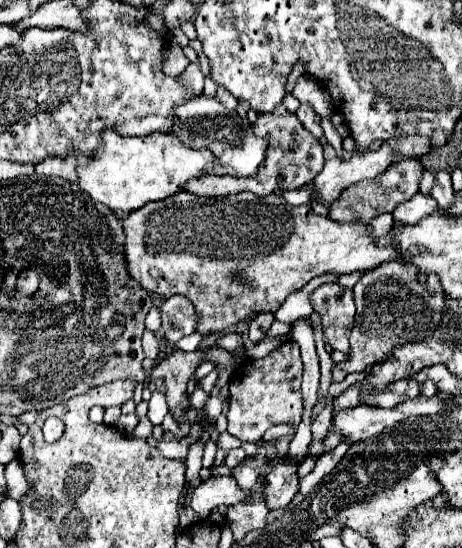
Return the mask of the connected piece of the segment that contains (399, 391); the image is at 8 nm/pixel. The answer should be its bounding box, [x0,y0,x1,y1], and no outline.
[361,380,421,408]

